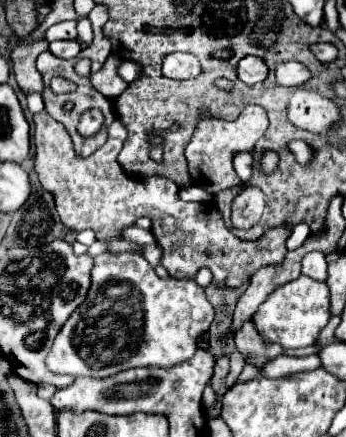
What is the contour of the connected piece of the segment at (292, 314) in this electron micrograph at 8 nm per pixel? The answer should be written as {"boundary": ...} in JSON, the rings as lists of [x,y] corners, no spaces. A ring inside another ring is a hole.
{"boundary":[[[297,277],[281,287],[277,287],[253,315],[257,331],[271,343],[279,343],[283,349],[309,347],[315,343],[319,331],[329,321],[329,287],[321,281],[309,277]]]}

